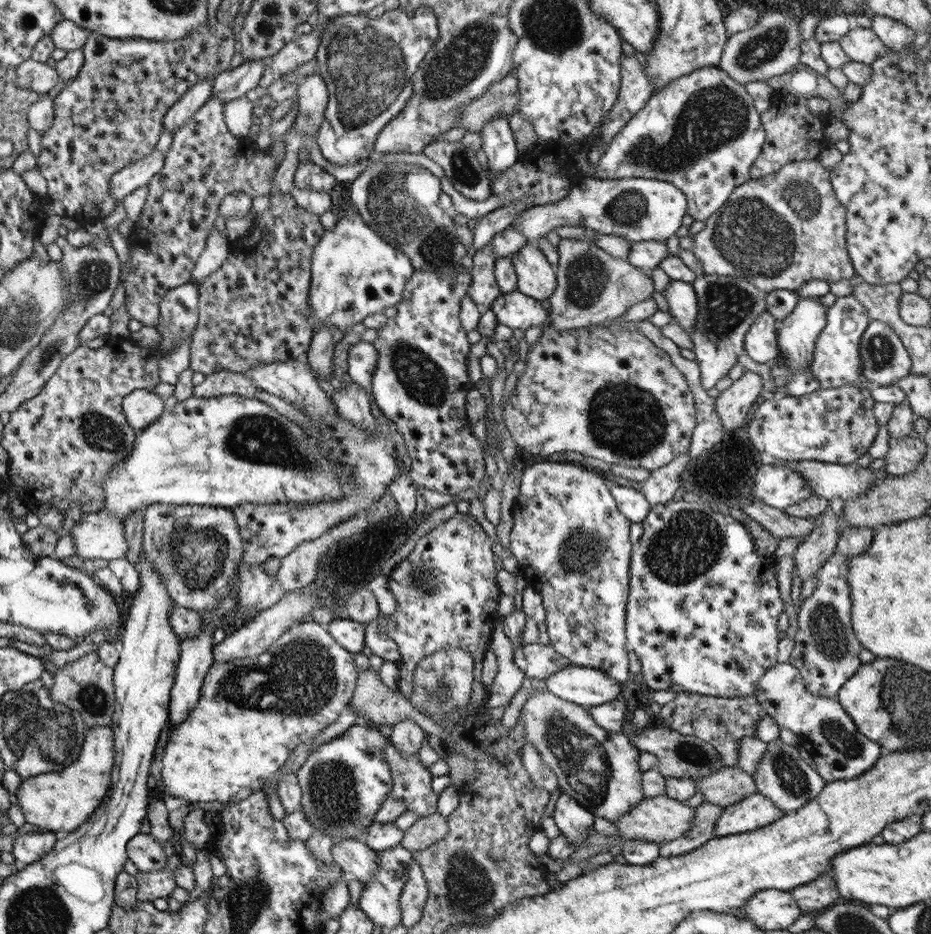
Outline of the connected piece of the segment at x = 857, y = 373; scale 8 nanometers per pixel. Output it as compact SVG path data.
M838 290L835 301L826 308L826 321L817 335L814 342L812 361L810 362L810 373L816 382L819 382L819 389L839 388L841 386L851 386L870 391L873 388L871 381L862 375L862 364L859 356L859 339L867 326L870 318L866 313L865 307L852 295L851 292Z

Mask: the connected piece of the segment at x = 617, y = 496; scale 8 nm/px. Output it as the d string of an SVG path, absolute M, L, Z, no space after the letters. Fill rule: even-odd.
M609 484L611 493L619 512L629 523L641 523L649 512L650 504L647 499L635 489L623 485Z

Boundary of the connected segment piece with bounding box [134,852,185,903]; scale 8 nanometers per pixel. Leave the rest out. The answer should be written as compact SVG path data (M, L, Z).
M179 853L166 857L165 865L161 870L150 872L138 871L135 875L136 901L152 903L155 898L168 899L176 888L173 880L173 870L185 864Z

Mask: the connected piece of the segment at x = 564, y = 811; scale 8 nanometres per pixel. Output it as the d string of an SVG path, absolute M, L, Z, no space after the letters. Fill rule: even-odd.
M564 792L559 795L559 798L556 798L551 818L553 819L555 826L559 829L560 834L566 838L566 841L569 844L580 844L588 835L586 832L592 830L593 815L590 812L587 812L586 808L579 806L575 799L567 796Z

